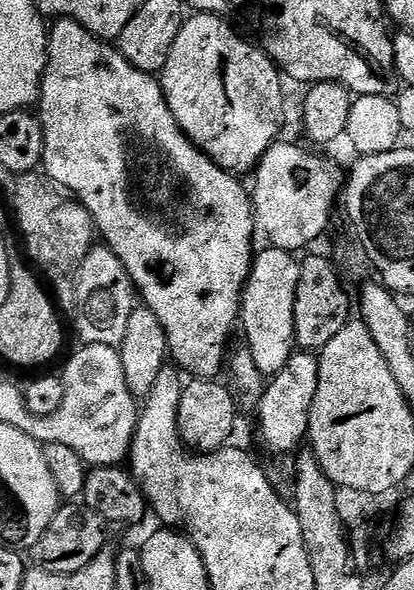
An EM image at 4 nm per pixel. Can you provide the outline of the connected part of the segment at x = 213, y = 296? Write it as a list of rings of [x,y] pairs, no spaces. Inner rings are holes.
[[[72,18],[58,19],[50,27],[47,40],[47,71],[43,73],[43,89],[37,103],[37,110],[41,115],[45,136],[42,169],[56,184],[65,187],[78,201],[83,203],[83,207],[91,214],[91,219],[95,222],[102,241],[110,246],[113,253],[121,260],[121,264],[125,264],[142,305],[148,306],[157,316],[157,320],[161,320],[161,328],[165,328],[167,348],[174,365],[180,371],[188,370],[195,378],[214,379],[218,375],[215,373],[218,370],[220,373],[224,369],[225,352],[223,354],[223,349],[227,346],[227,337],[230,336],[231,329],[234,326],[236,329],[240,321],[240,298],[252,265],[251,241],[254,240],[255,234],[257,235],[257,223],[253,198],[248,187],[246,190],[239,183],[242,181],[236,175],[230,170],[222,170],[209,155],[204,154],[199,147],[190,142],[177,124],[173,112],[169,112],[169,104],[163,95],[162,85],[152,75],[129,64],[129,60],[125,60],[125,56],[110,41],[95,38]]]

